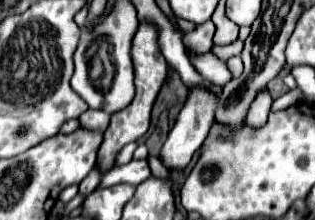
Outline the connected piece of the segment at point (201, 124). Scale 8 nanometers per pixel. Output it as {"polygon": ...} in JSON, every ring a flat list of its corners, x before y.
{"polygon":[[204,86,188,88,188,98,184,102,184,108,180,110,176,124,170,130,168,140,160,152,160,160,166,168,182,170,190,162,192,154,202,146,202,140,206,140,206,132,210,132,210,124,214,122,214,110,216,110,216,96,208,88]]}

